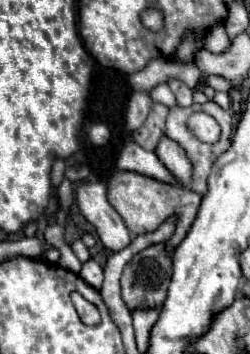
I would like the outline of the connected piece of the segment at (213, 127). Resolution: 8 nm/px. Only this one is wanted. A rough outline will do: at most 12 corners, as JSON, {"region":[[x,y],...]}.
{"region":[[203,111],[193,113],[187,127],[203,143],[217,143],[219,123]]}

